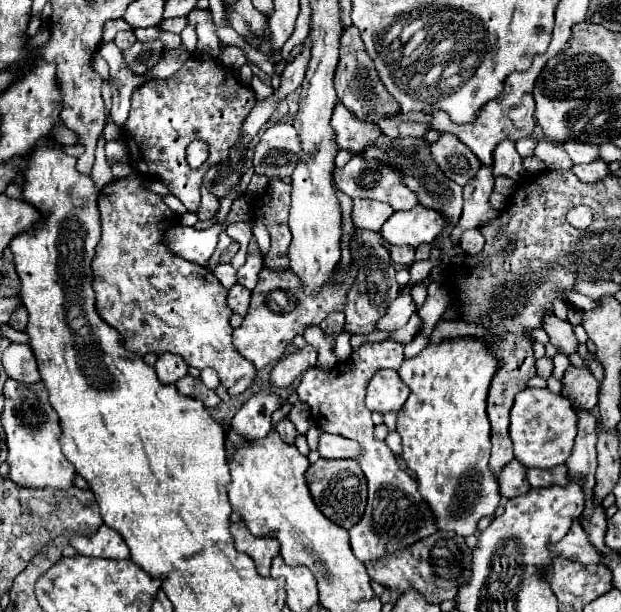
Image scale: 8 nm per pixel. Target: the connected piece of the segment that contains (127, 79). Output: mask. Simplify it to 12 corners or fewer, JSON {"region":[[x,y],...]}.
{"region":[[114,43],[100,45],[110,65],[110,115],[124,127],[134,89],[146,83],[124,63]]}

